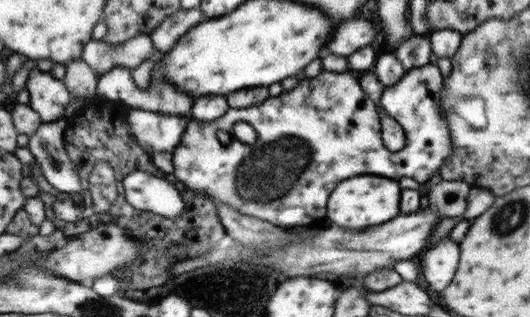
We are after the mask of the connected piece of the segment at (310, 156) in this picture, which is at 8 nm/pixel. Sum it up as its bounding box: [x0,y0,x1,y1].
[173,63,454,228]

